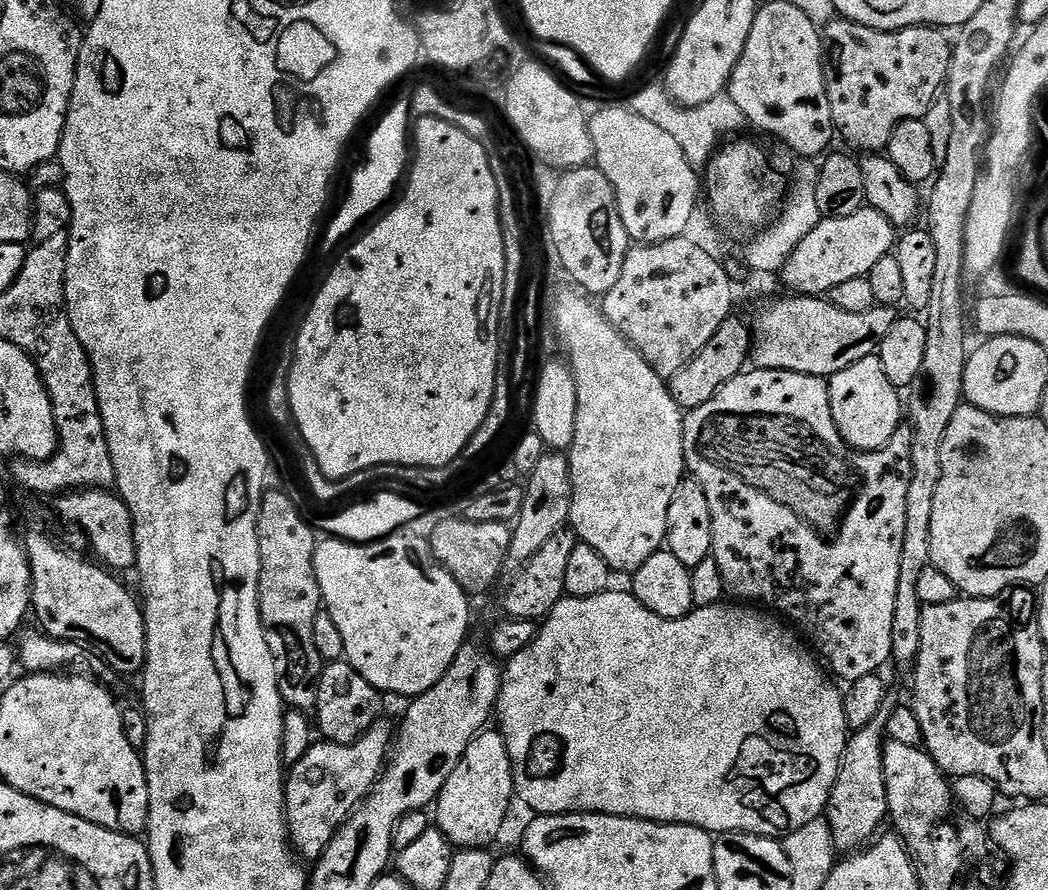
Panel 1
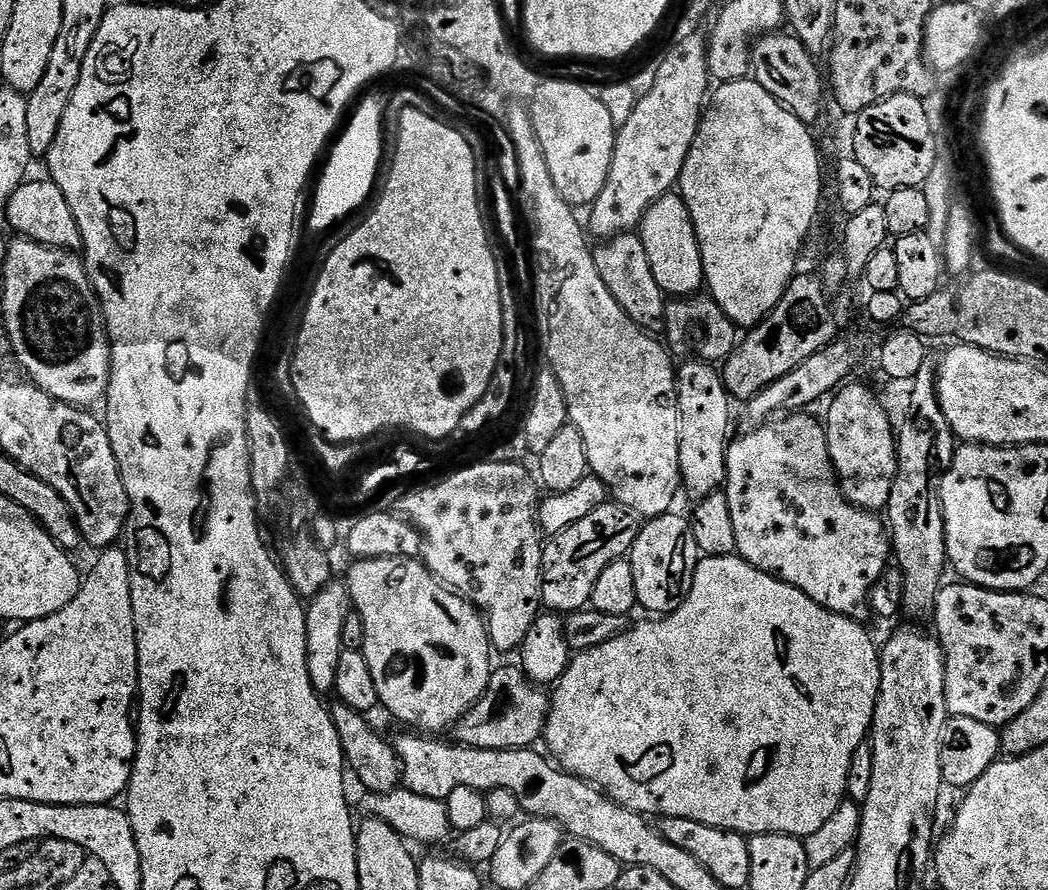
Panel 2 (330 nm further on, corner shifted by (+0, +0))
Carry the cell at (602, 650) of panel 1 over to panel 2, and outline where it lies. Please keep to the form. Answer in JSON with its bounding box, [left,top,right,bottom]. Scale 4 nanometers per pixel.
[542,554,880,838]

